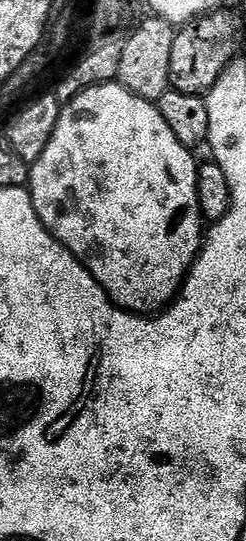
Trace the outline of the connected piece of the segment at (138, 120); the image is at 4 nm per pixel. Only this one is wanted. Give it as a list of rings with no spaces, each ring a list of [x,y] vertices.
[[[112,82],[93,86],[63,104],[63,113],[57,122],[57,130],[53,130],[53,138],[49,138],[45,154],[41,154],[41,158],[37,158],[37,162],[31,165],[29,191],[41,222],[51,231],[52,236],[58,238],[87,267],[89,274],[93,274],[93,278],[107,291],[107,296],[118,307],[136,314],[155,314],[166,309],[178,296],[187,273],[195,264],[195,259],[199,257],[199,250],[205,239],[205,221],[197,198],[199,164],[197,159],[195,160],[195,155],[192,149],[177,142],[177,134],[169,130],[169,122],[161,118],[158,107],[152,101],[143,100],[122,84]]]

